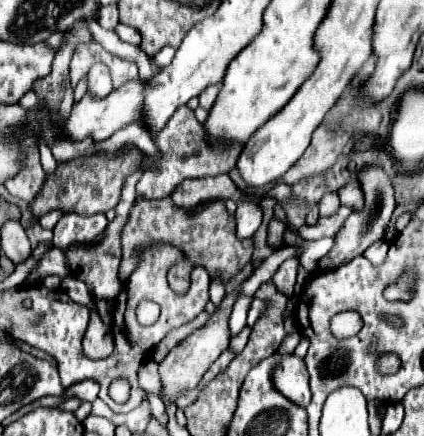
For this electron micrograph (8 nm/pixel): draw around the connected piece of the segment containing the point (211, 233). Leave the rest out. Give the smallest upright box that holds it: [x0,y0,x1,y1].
[120,198,254,292]

